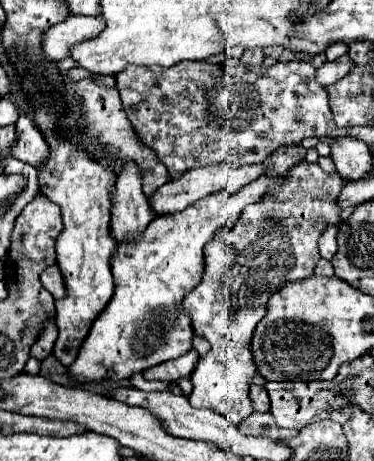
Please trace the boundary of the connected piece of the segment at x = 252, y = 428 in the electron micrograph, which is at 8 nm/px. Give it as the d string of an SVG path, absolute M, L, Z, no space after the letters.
M254 412L250 418L246 418L240 424L240 430L244 434L250 436L270 436L270 438L278 438L278 440L286 440L298 434L298 430L286 430L286 428L278 428L272 414L270 412Z

